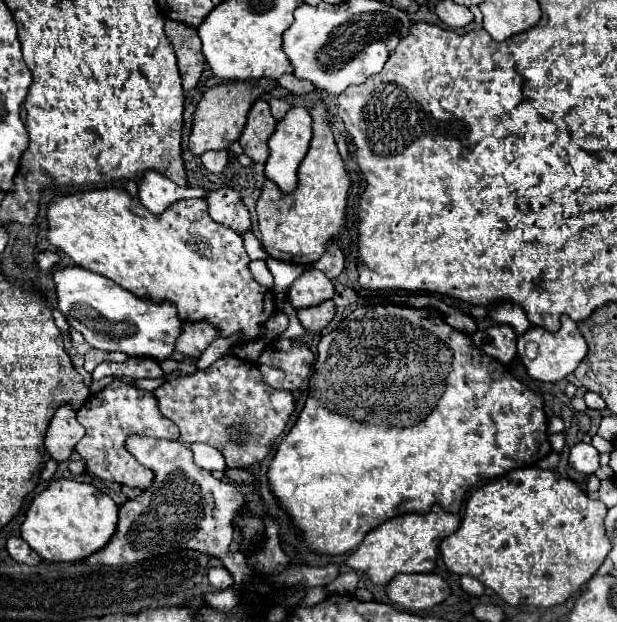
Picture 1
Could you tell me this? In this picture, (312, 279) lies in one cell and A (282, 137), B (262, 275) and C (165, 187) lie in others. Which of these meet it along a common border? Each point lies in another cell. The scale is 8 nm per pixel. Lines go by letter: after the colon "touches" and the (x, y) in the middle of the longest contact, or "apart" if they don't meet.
A: apart
B: apart
C: apart

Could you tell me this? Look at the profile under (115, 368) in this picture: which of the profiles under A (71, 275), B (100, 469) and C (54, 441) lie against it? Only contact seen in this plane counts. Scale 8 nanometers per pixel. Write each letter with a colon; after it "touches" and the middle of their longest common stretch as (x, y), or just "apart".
A: touches (144, 356)
B: touches (123, 378)
C: apart

